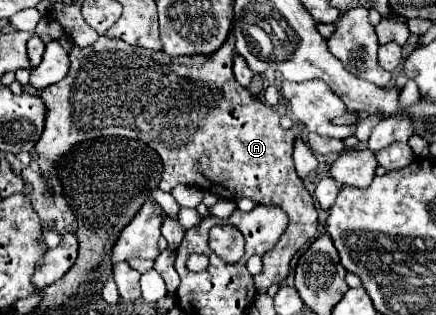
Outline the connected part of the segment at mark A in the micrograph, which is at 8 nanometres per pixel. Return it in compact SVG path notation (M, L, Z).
M104 35L90 47L74 45L70 51L68 75L60 83L54 83L40 93L46 107L46 121L44 133L32 151L32 159L50 175L52 183L48 187L54 193L62 193L58 187L58 175L54 173L54 165L58 165L58 157L62 157L62 153L68 153L74 145L78 145L78 141L88 141L94 137L130 137L144 141L162 157L164 175L158 187L164 191L172 191L178 183L184 183L222 199L236 201L248 197L256 203L280 205L288 213L290 225L280 237L278 245L262 257L264 269L254 277L256 289L264 293L274 281L286 279L294 253L302 245L316 239L318 213L310 193L294 169L292 149L296 135L280 127L280 113L274 107L264 105L260 99L252 97L248 89L234 83L232 59L234 35L230 35L230 41L226 41L226 45L218 49L214 57L170 57L164 51L148 51Z

